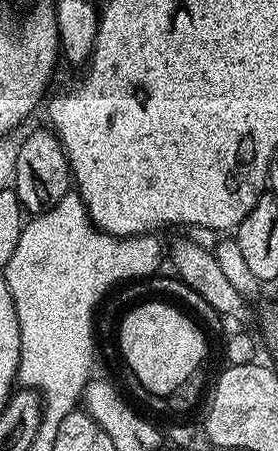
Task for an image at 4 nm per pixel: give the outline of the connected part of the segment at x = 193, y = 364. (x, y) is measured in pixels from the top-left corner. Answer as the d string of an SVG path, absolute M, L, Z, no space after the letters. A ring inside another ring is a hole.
M142 301L127 308L121 314L117 322L116 340L121 360L124 365L126 361L131 375L152 396L166 399L172 391L176 391L176 387L180 387L180 383L184 383L184 379L188 379L188 375L199 372L203 368L201 365L206 357L206 337L202 332L204 329L199 322L171 305L169 301Z

